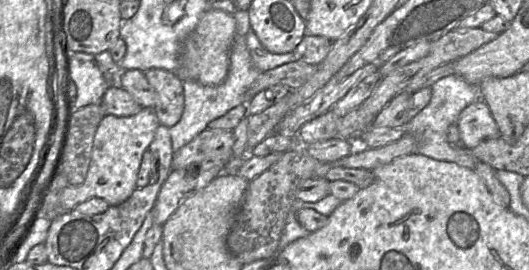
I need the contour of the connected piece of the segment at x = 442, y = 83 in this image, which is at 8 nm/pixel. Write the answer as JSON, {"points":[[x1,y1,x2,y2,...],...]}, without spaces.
{"points":[[456,74,439,79,432,87,432,97,428,105,413,117,404,127,405,133,411,134,417,141,416,152,435,160,453,162,459,166,475,170,479,161,462,145,452,145,447,139,447,129,455,124,460,113,479,97,478,86,465,81]]}

